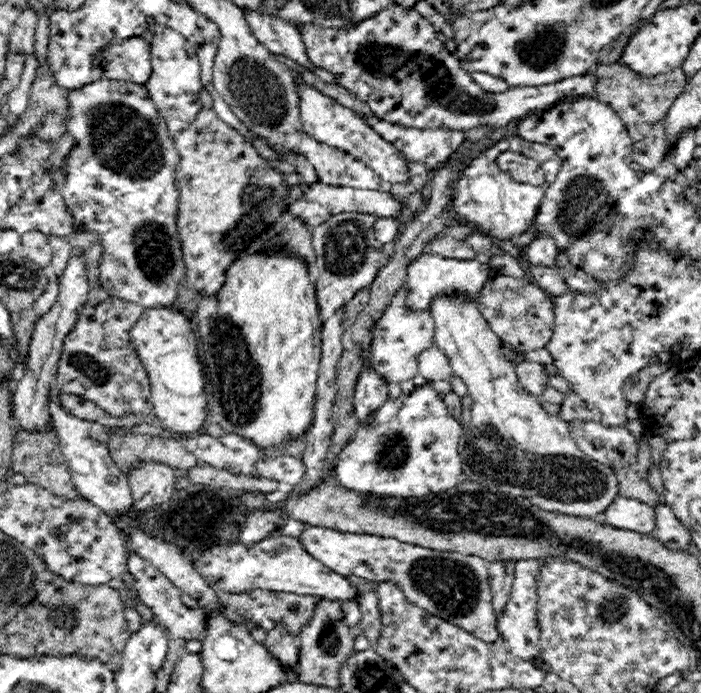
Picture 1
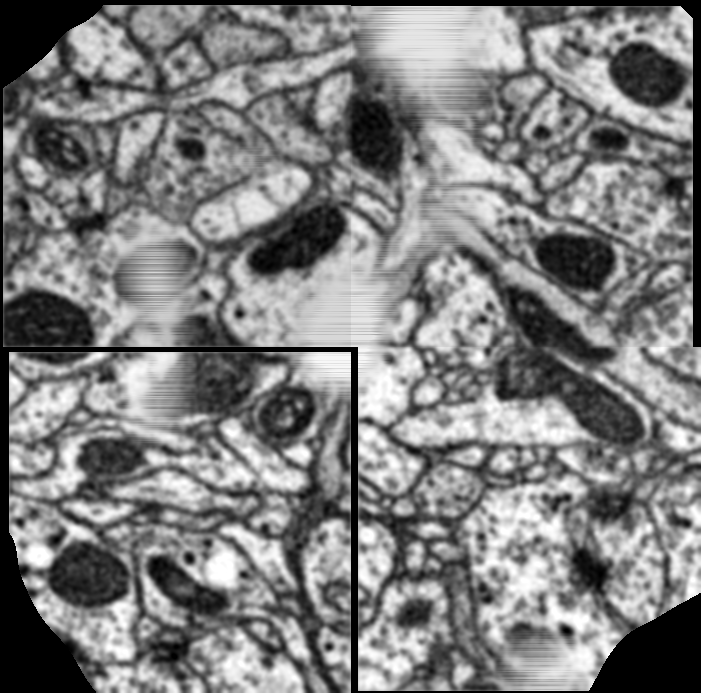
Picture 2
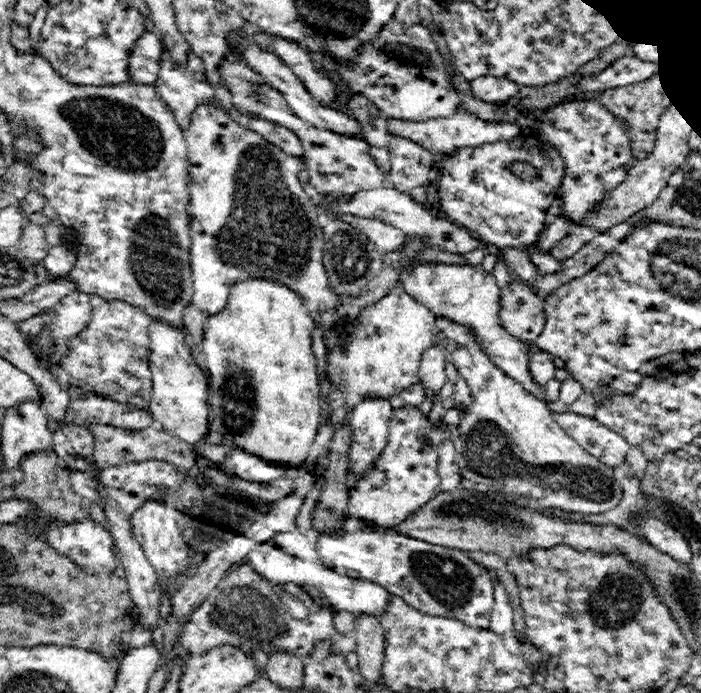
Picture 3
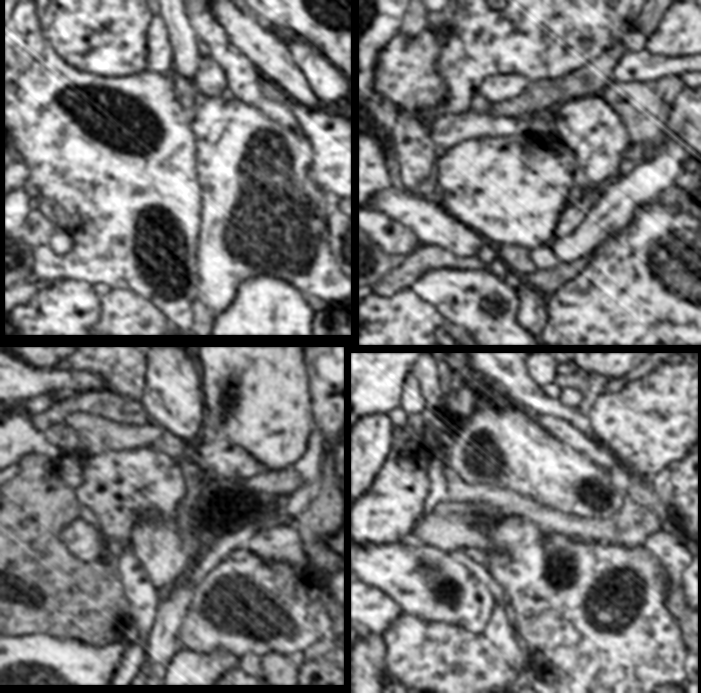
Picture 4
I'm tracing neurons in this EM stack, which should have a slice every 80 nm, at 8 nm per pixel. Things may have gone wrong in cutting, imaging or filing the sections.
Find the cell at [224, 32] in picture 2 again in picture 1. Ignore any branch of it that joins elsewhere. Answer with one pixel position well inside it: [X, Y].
[38, 456]

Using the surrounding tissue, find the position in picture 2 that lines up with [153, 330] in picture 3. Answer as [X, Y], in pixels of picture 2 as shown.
[205, 218]

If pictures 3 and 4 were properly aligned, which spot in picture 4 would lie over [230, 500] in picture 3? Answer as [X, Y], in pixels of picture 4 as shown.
[223, 492]

